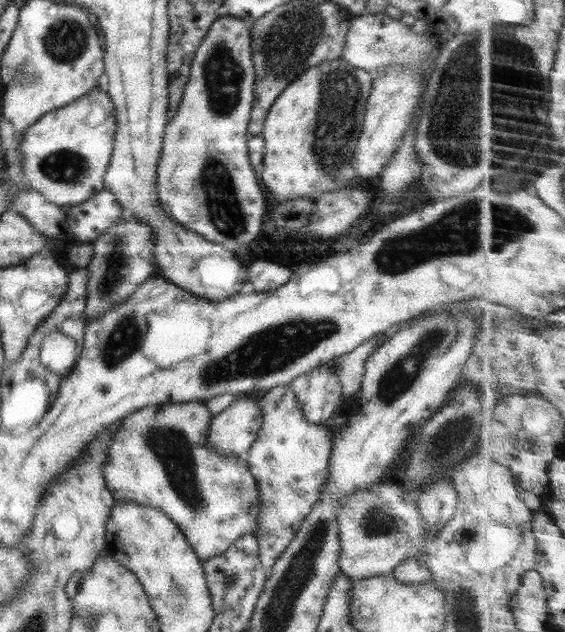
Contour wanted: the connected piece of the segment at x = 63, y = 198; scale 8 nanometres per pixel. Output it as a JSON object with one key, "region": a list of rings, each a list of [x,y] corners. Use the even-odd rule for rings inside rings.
{"region":[[[104,81],[86,96],[65,105],[63,108],[45,113],[36,123],[32,123],[22,141],[20,141],[20,152],[22,152],[22,166],[24,176],[28,184],[48,203],[67,208],[83,204],[89,197],[104,190],[104,177],[108,163],[114,149],[114,137],[116,137],[116,108],[104,89]]]}

